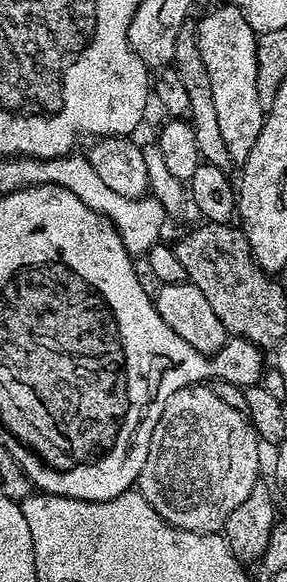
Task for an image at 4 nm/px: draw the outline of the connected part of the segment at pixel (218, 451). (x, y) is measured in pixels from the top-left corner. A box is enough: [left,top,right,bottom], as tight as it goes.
[136,385,260,534]

